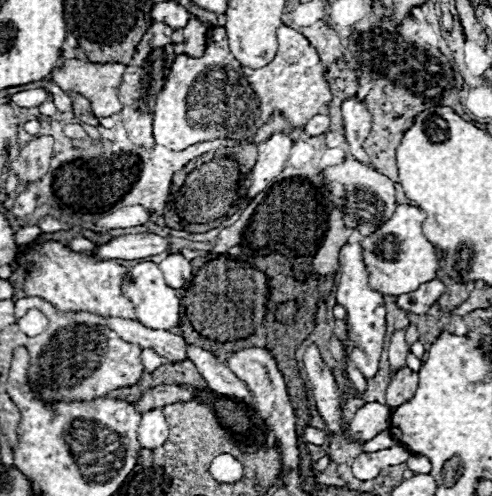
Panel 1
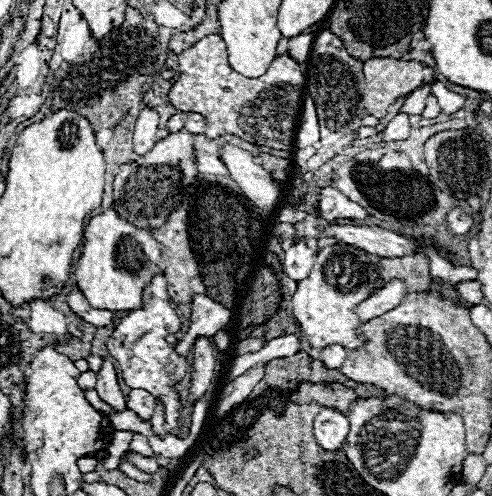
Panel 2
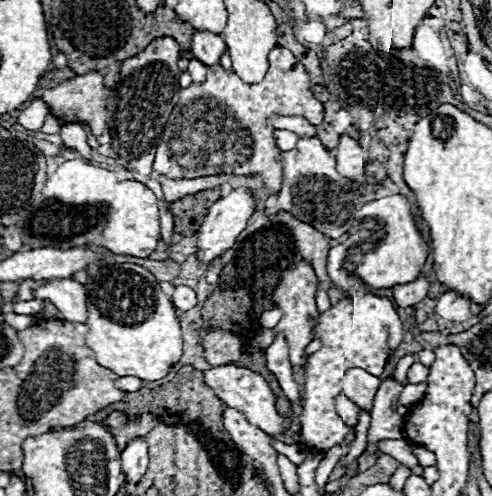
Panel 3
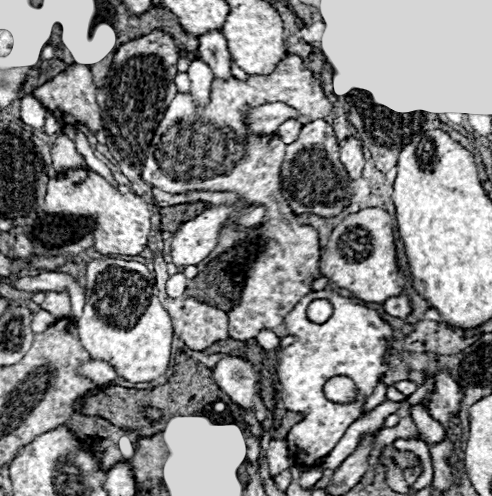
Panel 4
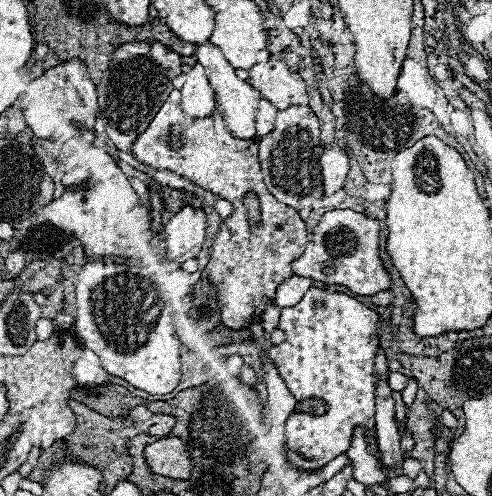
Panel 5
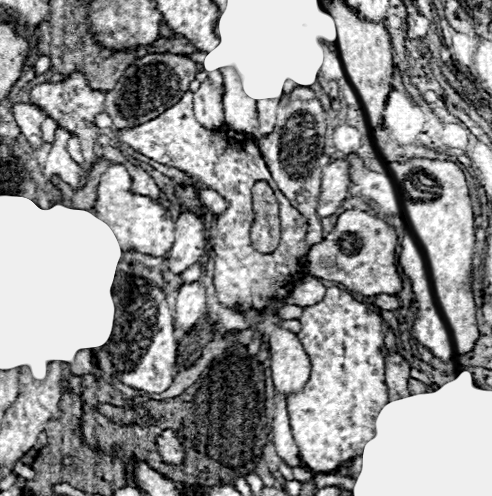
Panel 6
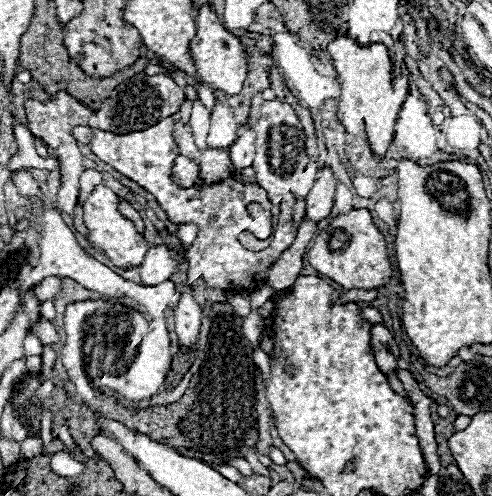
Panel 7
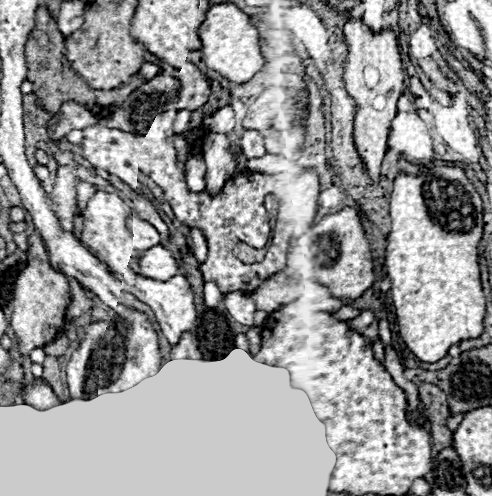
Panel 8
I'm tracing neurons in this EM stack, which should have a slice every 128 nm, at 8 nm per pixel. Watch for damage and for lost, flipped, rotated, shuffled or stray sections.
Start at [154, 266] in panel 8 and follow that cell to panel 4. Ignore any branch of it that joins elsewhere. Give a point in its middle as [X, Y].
[195, 241]

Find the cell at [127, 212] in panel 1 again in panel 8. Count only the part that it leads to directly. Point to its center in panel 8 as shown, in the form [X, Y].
[124, 253]

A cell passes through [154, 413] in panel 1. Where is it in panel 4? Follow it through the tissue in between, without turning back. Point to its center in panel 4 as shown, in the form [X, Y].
[121, 481]

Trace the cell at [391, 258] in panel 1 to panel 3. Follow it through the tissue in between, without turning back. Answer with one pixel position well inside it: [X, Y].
[380, 240]

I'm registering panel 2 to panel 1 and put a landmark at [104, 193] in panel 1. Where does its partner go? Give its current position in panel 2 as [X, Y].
[371, 187]

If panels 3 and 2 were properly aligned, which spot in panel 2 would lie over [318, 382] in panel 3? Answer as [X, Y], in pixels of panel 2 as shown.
[185, 382]

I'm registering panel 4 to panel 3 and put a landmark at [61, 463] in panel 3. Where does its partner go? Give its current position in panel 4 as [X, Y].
[42, 461]

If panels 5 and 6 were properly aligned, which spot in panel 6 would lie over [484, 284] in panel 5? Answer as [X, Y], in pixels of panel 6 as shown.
[469, 302]

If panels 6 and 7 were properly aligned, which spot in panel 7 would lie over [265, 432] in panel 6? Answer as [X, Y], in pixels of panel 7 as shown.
[264, 430]

